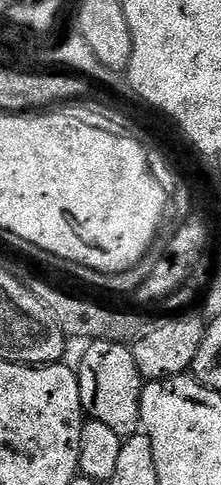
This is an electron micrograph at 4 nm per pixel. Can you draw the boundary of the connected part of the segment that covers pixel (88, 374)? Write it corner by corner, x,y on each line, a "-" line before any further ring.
106,339
92,340
86,347
89,348
81,355
81,367
76,368
82,412
88,418
103,421
103,425
115,429
115,433
119,433
122,437
138,434
141,427
141,388
143,380
135,365
132,350
126,344
112,343

